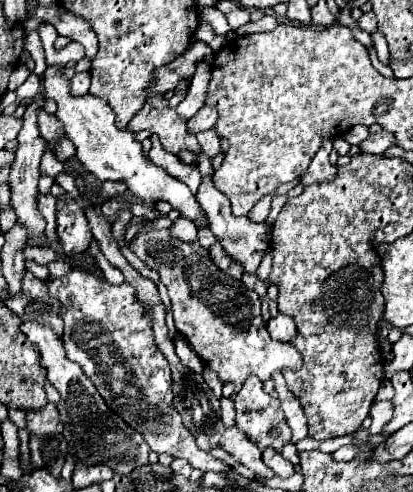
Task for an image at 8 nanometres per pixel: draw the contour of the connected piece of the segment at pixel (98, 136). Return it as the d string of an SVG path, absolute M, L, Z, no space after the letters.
M62 64L48 66L44 72L44 92L58 104L58 118L64 122L66 136L76 146L76 158L100 180L124 180L128 190L138 196L140 200L164 200L170 202L184 218L196 222L196 226L208 226L206 214L200 208L198 200L192 196L190 188L180 180L166 174L166 170L154 166L142 154L142 146L136 140L136 134L130 130L120 130L114 124L114 112L104 98L86 94L86 96L72 96L70 94L70 80L62 76Z

